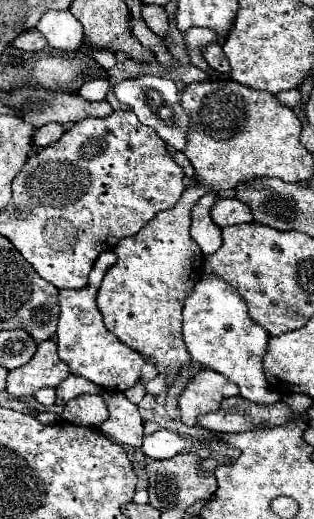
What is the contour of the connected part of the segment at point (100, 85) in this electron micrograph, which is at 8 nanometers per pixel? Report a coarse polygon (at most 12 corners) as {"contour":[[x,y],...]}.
{"contour":[[90,79],[80,87],[88,101],[102,101],[110,89],[106,79]]}

